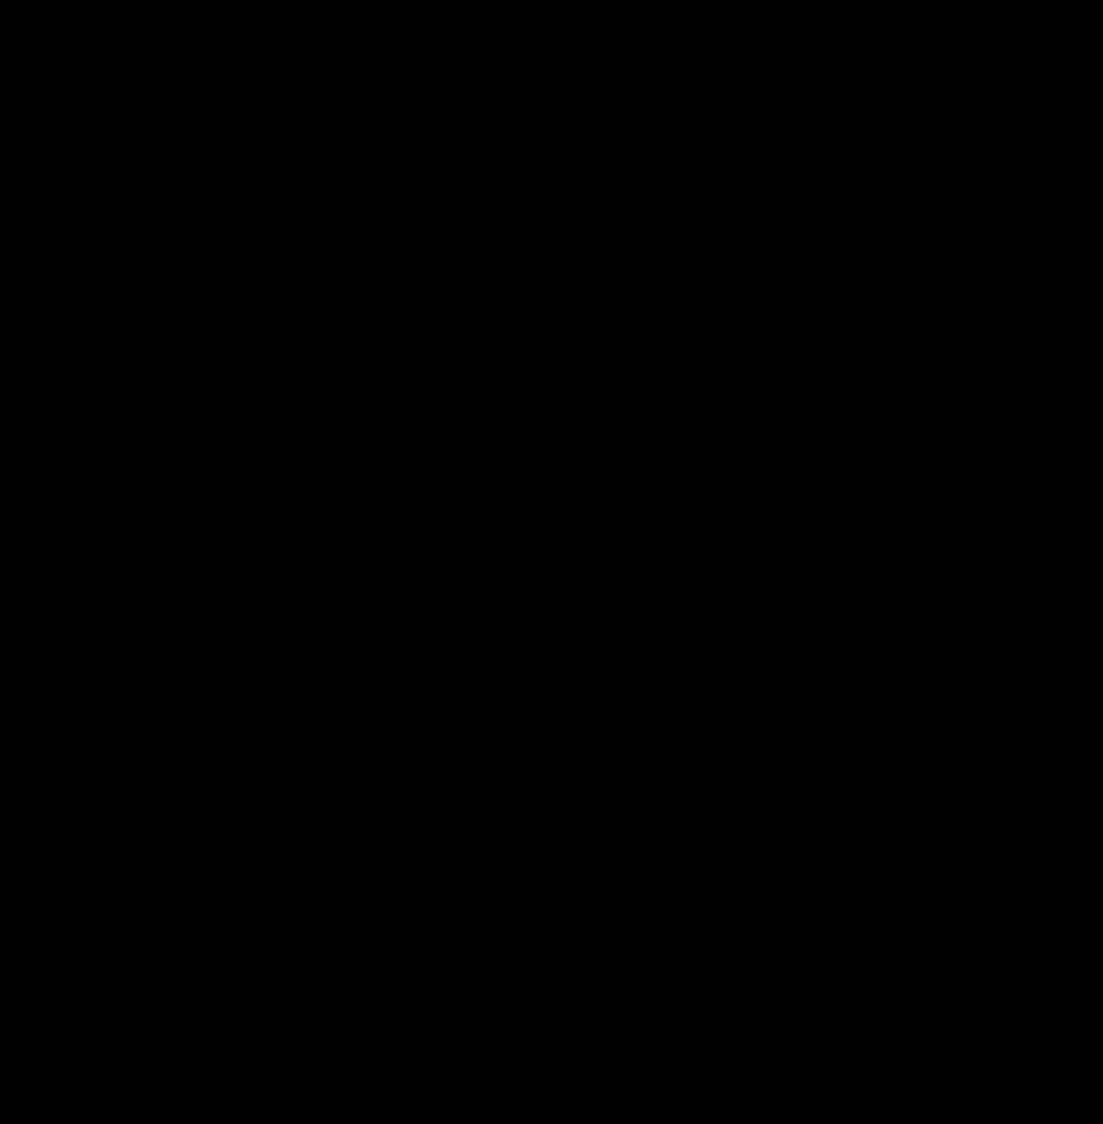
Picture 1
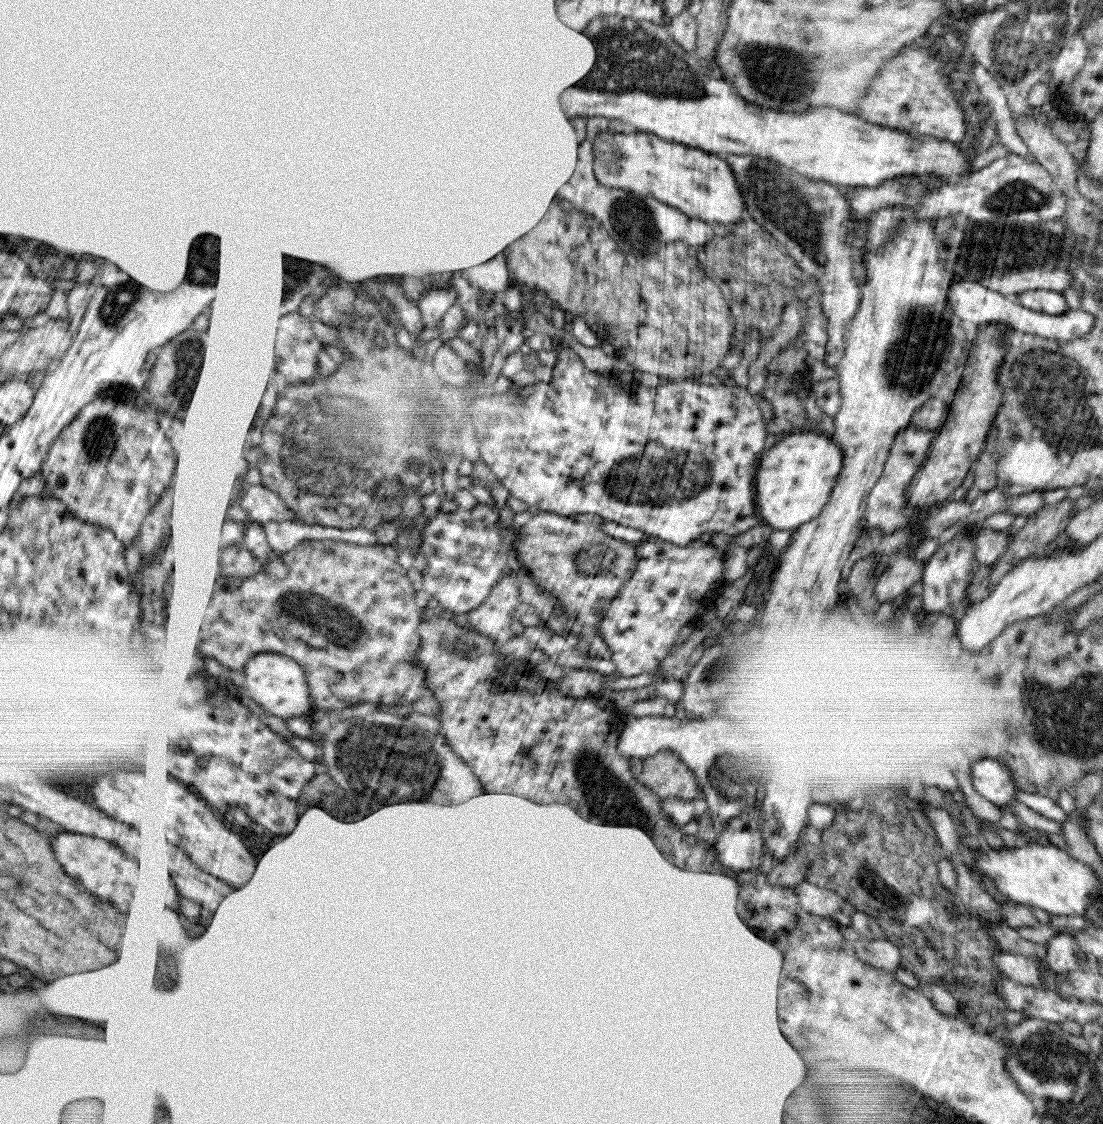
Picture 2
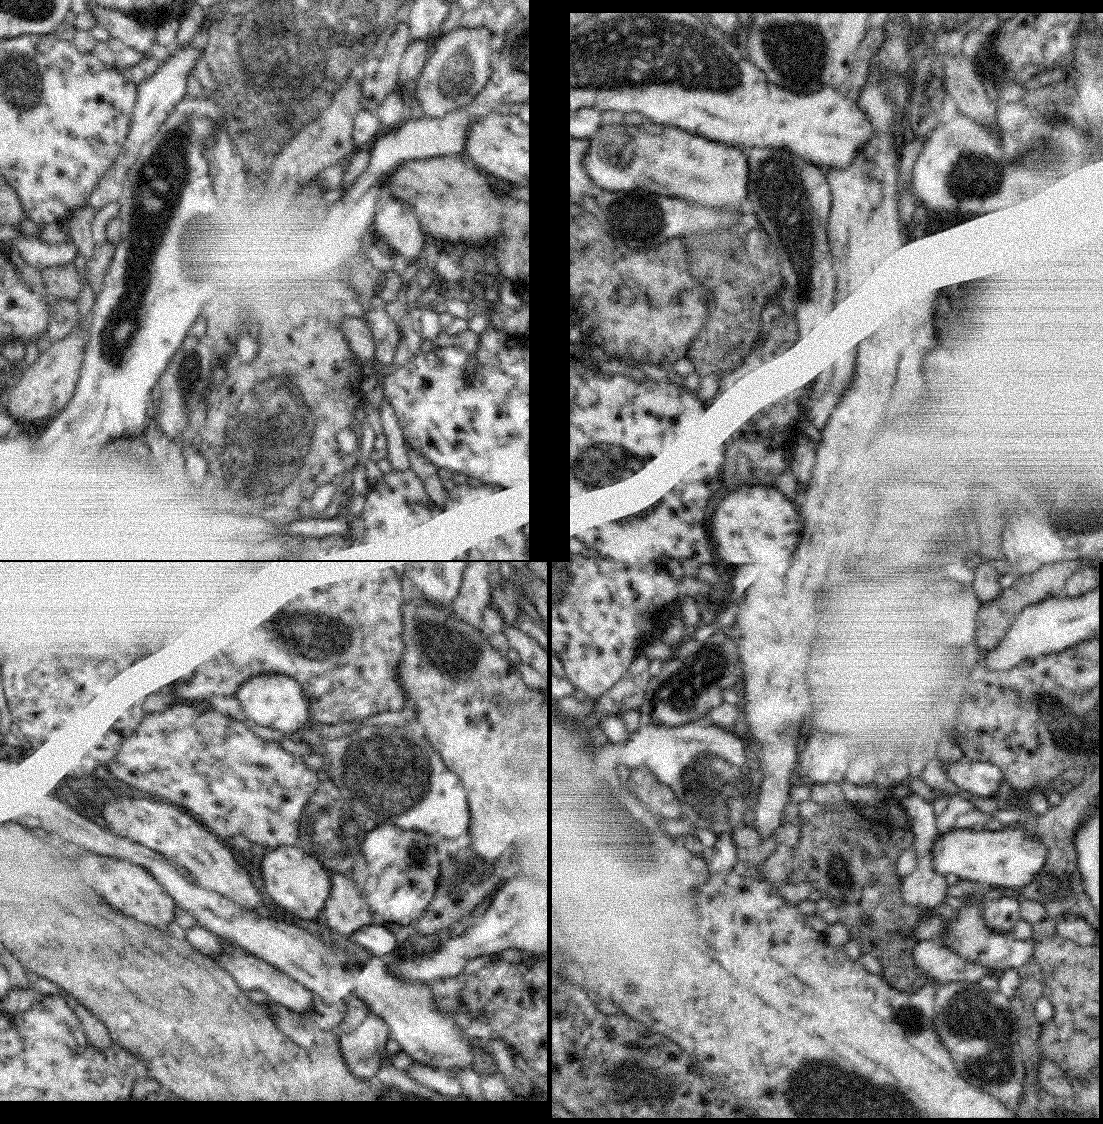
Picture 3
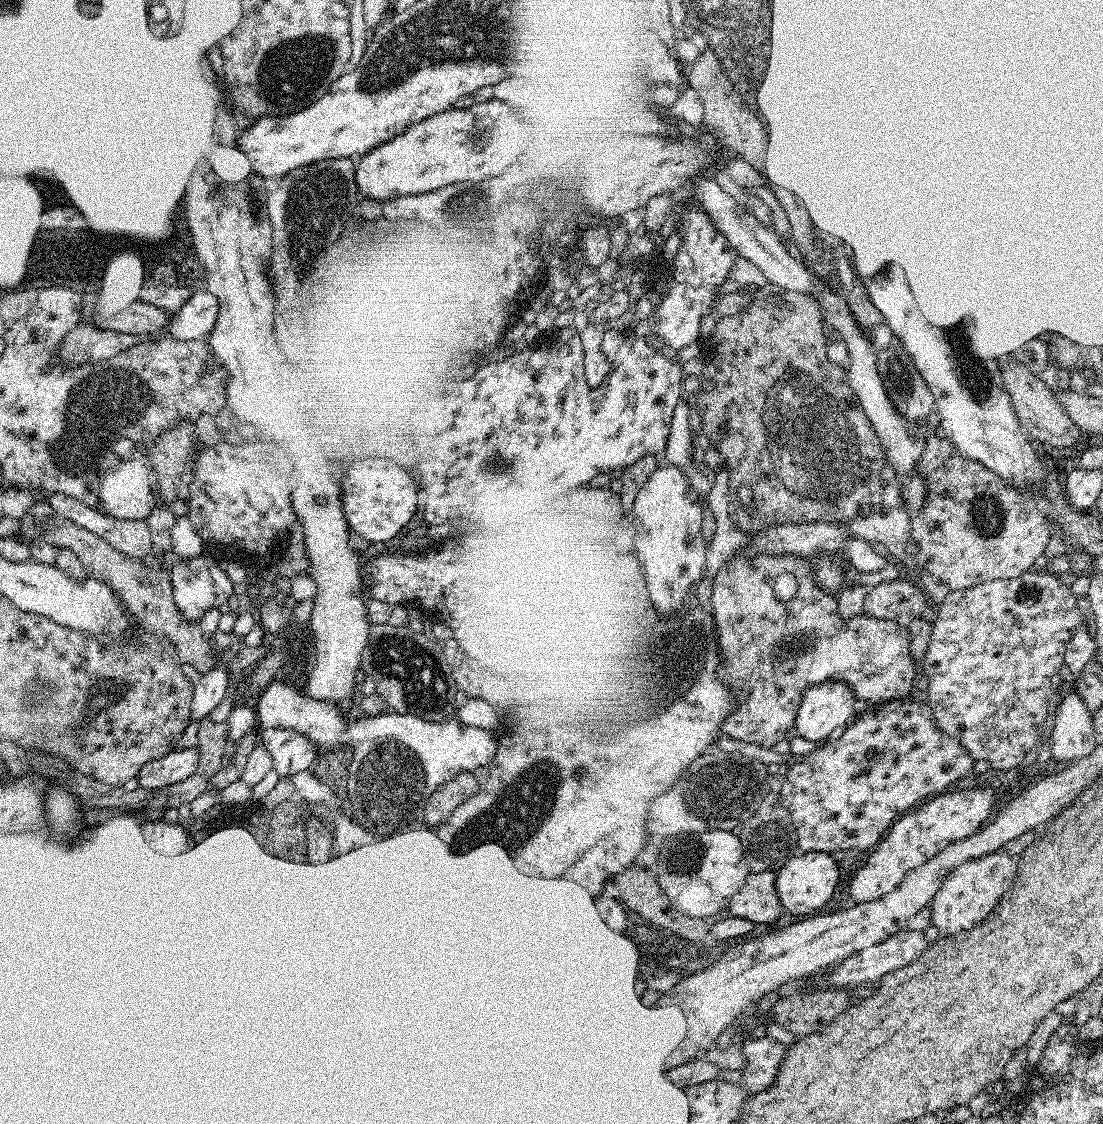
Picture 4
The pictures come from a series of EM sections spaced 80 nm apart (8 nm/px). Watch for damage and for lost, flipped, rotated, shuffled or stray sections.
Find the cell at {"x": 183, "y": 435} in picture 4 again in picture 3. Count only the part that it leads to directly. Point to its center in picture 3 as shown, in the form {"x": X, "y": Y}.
{"x": 991, "y": 520}

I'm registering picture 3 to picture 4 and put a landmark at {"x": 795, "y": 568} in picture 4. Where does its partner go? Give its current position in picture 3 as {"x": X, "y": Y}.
{"x": 273, "y": 552}

